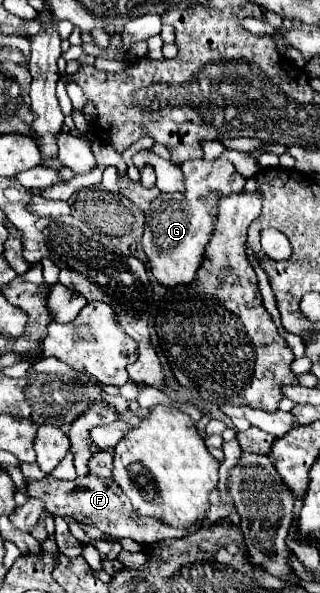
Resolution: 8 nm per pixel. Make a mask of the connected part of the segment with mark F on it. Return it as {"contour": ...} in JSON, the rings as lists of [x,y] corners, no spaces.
{"contour":[[[83,476],[75,480],[53,480],[45,478],[41,482],[25,482],[27,490],[33,494],[33,498],[39,498],[45,502],[45,508],[53,516],[73,518],[77,522],[83,522],[87,526],[95,526],[105,534],[117,536],[117,538],[131,538],[139,544],[155,544],[165,538],[181,538],[183,530],[173,530],[173,526],[163,526],[159,518],[147,518],[141,516],[129,502],[129,498],[119,490],[119,486],[111,480],[101,480],[93,476]]]}

